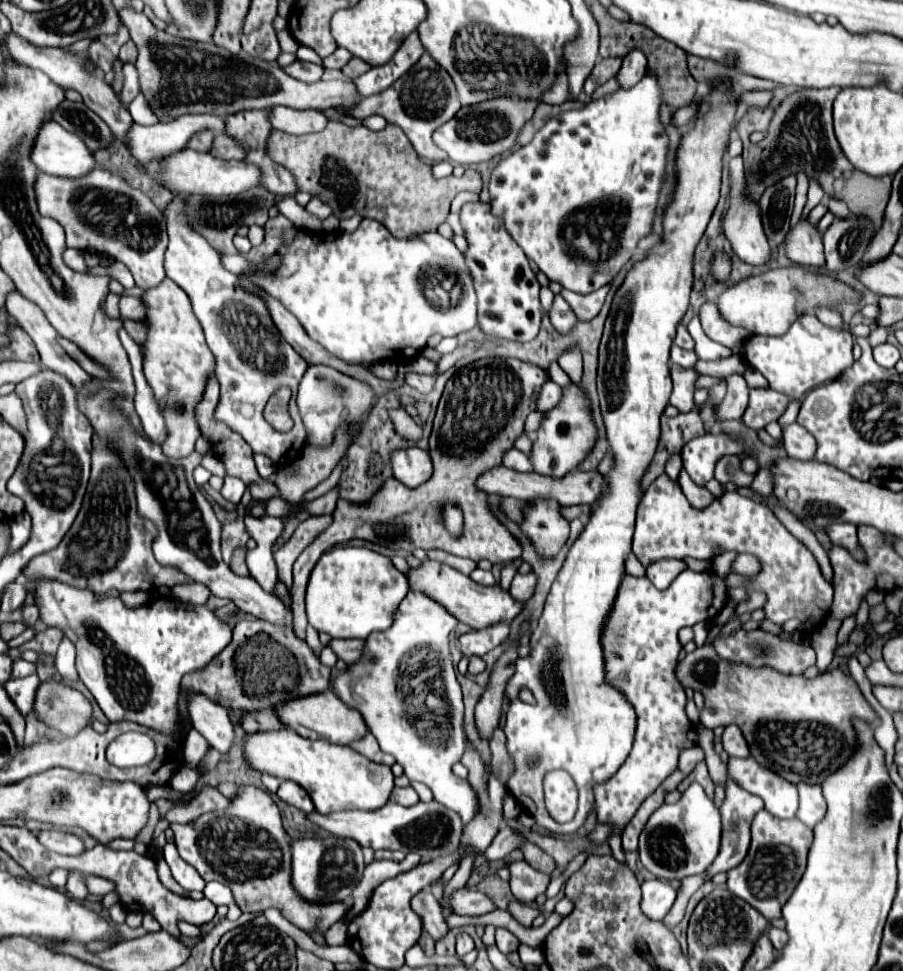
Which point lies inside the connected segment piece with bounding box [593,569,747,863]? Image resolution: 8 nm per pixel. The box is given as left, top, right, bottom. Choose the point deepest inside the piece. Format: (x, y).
(641, 647)

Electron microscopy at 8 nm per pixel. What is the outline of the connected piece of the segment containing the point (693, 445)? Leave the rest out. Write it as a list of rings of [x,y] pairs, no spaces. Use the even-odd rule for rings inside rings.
[[[707,433],[703,437],[691,439],[683,447],[683,467],[695,483],[705,485],[705,481],[713,479],[713,469],[723,455],[744,454],[743,443],[743,438],[738,436],[734,438],[731,433],[727,435]]]

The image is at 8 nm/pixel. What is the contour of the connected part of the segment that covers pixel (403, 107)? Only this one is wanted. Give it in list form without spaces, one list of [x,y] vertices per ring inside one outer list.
[[[423,53],[423,57],[405,75],[401,75],[389,89],[361,99],[361,103],[357,105],[357,111],[353,111],[353,117],[363,119],[367,115],[383,115],[387,119],[387,123],[399,125],[405,131],[415,153],[421,159],[445,161],[447,159],[445,151],[441,151],[433,143],[431,135],[437,127],[441,127],[443,123],[453,119],[453,115],[459,109],[461,109],[461,103],[459,103],[457,89],[455,89],[451,75],[441,65],[437,65],[429,53]]]

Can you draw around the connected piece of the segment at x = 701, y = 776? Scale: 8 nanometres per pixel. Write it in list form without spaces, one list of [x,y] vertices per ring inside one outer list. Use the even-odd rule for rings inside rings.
[[[699,763],[699,765],[695,767],[695,771],[693,771],[691,775],[687,775],[687,777],[679,783],[679,791],[683,793],[691,783],[699,783],[699,785],[705,789],[707,797],[709,797],[709,799],[713,799],[715,783],[711,781],[711,777],[709,777],[709,773],[707,773],[707,765],[705,765],[705,763]]]

